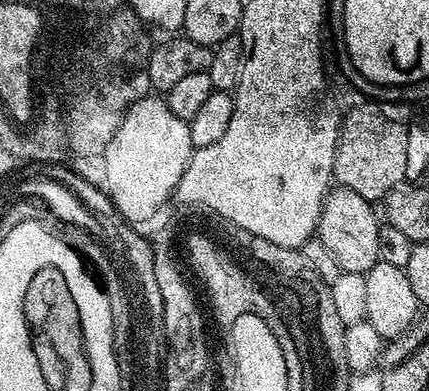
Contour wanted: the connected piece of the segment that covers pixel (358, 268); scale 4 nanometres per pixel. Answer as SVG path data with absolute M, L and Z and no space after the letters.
M334 188L322 201L316 237L336 260L341 273L367 274L379 261L376 237L379 225L379 211L368 200L364 200L364 196L356 196L356 192L345 188Z

